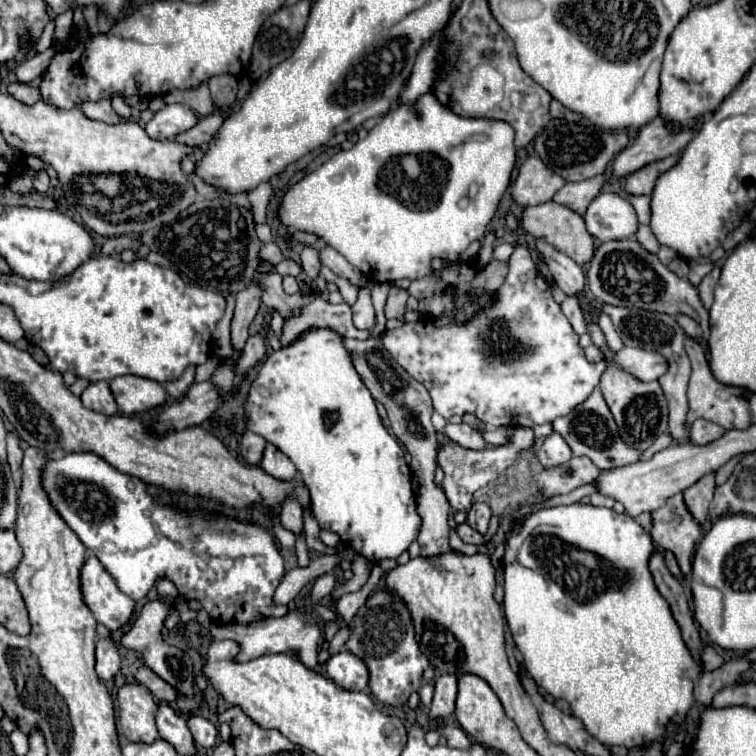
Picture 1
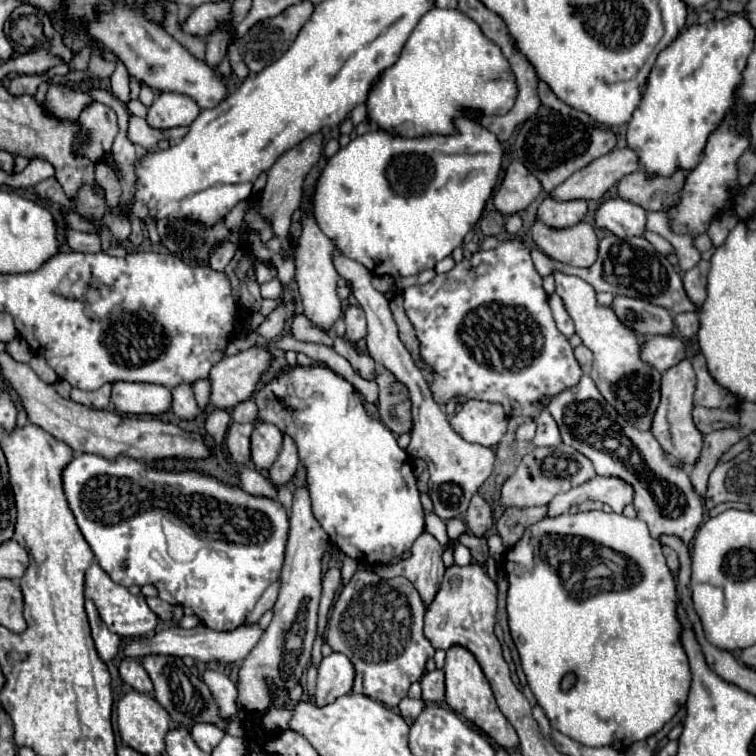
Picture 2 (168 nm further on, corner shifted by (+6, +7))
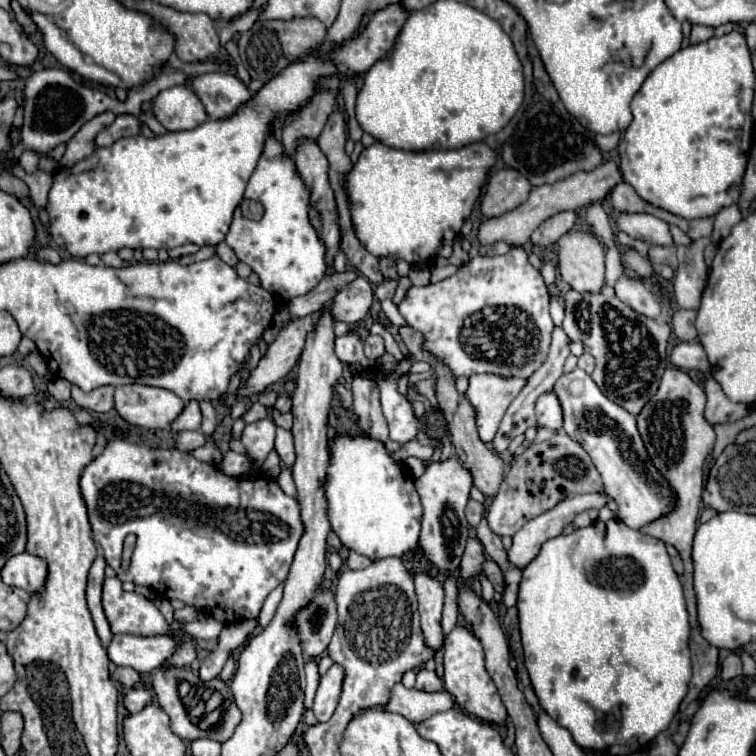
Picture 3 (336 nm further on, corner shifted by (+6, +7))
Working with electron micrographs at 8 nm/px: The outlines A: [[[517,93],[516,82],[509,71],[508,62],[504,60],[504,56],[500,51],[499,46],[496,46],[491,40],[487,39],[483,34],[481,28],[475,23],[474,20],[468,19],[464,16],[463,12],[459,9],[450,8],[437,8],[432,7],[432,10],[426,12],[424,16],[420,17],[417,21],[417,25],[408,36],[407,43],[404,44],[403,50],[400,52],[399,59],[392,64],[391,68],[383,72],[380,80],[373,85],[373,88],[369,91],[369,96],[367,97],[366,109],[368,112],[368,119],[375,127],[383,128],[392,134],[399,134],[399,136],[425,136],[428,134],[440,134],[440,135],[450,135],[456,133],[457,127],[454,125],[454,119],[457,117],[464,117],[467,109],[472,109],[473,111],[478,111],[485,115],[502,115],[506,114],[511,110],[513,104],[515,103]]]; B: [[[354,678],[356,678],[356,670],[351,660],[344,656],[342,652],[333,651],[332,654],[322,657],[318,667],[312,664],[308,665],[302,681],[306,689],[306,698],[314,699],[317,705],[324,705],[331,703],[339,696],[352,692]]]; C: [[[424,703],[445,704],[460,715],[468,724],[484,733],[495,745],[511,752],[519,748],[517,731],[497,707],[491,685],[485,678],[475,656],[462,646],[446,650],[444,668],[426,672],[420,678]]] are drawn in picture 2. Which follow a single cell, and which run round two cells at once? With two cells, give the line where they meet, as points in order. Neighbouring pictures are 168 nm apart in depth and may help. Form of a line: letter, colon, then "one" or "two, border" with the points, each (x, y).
A: one
B: two, border (318, 667), (315, 683), (314, 698)
C: two, border (442, 668), (445, 681), (445, 703)

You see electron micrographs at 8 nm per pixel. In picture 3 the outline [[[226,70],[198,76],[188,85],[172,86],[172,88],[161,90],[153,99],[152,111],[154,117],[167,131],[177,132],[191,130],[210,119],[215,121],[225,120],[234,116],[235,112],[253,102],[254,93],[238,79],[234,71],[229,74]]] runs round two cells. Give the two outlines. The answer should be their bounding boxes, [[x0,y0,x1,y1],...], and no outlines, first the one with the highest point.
[[189,70,254,120],[152,84,210,132]]

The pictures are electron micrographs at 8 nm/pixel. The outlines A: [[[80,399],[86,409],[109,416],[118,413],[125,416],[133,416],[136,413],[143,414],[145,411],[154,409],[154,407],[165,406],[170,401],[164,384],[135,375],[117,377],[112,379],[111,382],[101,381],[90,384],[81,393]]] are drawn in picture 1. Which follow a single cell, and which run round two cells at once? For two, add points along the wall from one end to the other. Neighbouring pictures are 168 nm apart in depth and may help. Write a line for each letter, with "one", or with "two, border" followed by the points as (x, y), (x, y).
A: two, border (110, 382), (109, 388), (119, 412)

